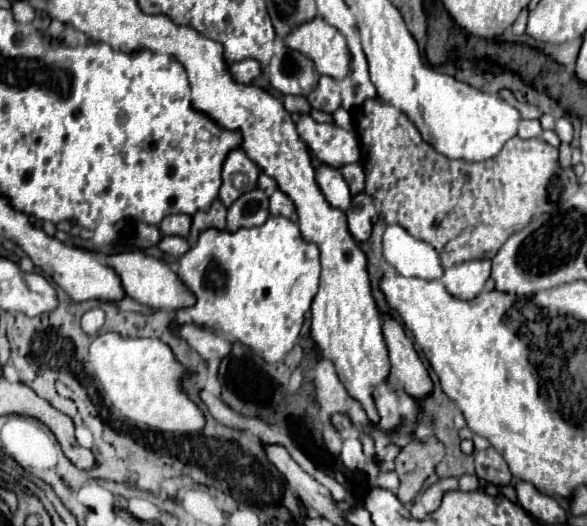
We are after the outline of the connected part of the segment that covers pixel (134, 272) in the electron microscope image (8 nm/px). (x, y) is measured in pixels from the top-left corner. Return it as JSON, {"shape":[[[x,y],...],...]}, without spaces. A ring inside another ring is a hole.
{"shape":[[[125,251],[125,253],[107,255],[107,263],[117,273],[117,277],[121,279],[121,287],[123,287],[125,295],[139,301],[139,303],[143,303],[143,305],[149,305],[149,307],[155,307],[155,309],[177,311],[179,307],[195,303],[193,295],[177,279],[175,271],[169,269],[167,263],[147,255],[143,251]]]}

